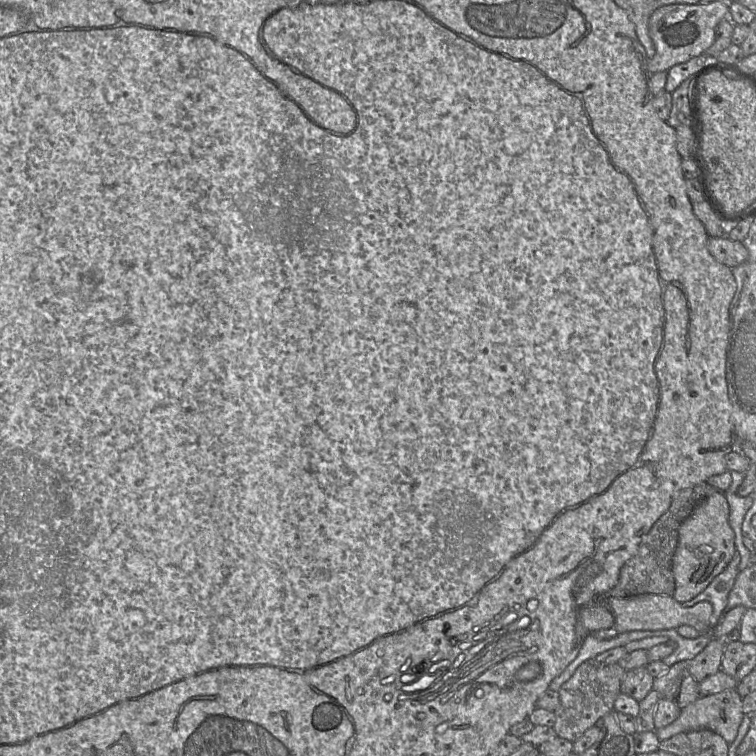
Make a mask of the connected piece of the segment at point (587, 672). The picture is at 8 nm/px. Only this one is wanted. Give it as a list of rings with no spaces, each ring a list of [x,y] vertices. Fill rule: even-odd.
[[[590,659],[583,662],[574,674],[559,689],[559,703],[555,713],[554,730],[557,736],[571,742],[594,726],[597,720],[614,711],[614,703],[621,693],[621,684],[626,671],[619,663],[603,665]]]

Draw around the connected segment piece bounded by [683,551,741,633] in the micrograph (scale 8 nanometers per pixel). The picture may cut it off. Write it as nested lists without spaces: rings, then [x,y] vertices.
[[[736,551],[727,568],[717,575],[703,592],[692,600],[683,603],[686,607],[692,607],[701,601],[708,601],[712,604],[713,611],[708,624],[708,630],[711,633],[724,615],[729,594],[739,574],[740,561],[740,553]]]

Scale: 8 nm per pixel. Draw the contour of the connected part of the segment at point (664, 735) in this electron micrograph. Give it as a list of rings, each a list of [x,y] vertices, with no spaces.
[[[728,689],[717,694],[701,695],[697,700],[685,706],[674,722],[655,732],[661,742],[679,733],[710,730],[723,737],[730,745],[737,737],[744,716],[742,697],[736,689]]]

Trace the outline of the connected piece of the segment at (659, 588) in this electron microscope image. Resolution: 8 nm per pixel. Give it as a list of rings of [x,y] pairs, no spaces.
[[[700,483],[692,488],[679,491],[674,496],[669,509],[656,521],[643,539],[636,555],[622,567],[617,585],[604,593],[602,597],[607,595],[610,603],[610,598],[643,594],[673,595],[675,591],[673,558],[678,546],[680,527],[697,505],[715,491],[718,490],[708,483]]]

